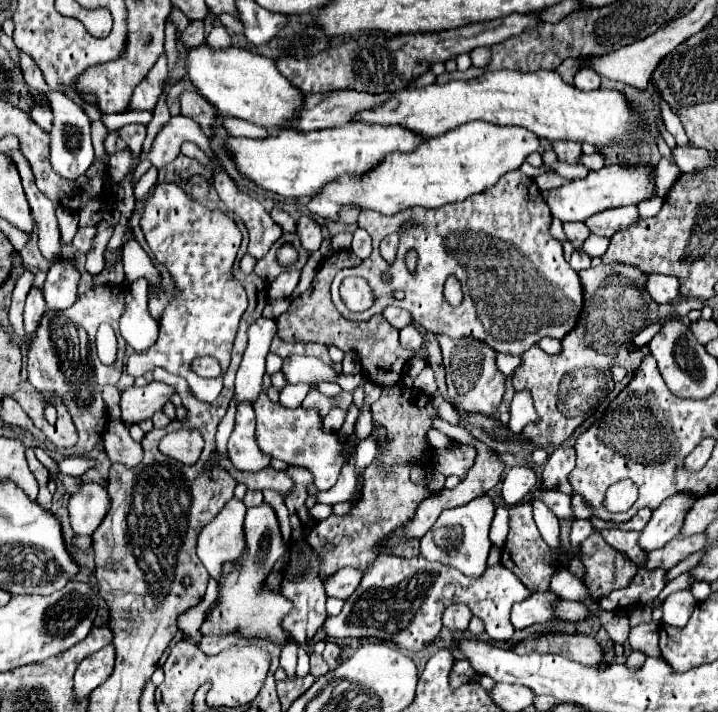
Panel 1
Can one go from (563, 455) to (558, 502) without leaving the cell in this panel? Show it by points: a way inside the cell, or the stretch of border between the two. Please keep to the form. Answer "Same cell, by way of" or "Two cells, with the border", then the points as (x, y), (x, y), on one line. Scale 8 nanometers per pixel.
Two cells, with the border (539, 485), (544, 486), (546, 489), (552, 491), (559, 491), (565, 494), (572, 495)

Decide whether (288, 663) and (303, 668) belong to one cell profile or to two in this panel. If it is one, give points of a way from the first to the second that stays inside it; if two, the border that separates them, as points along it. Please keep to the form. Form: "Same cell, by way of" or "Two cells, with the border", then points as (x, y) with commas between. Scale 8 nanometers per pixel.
Two cells, with the border (295, 643), (298, 650), (296, 674)

